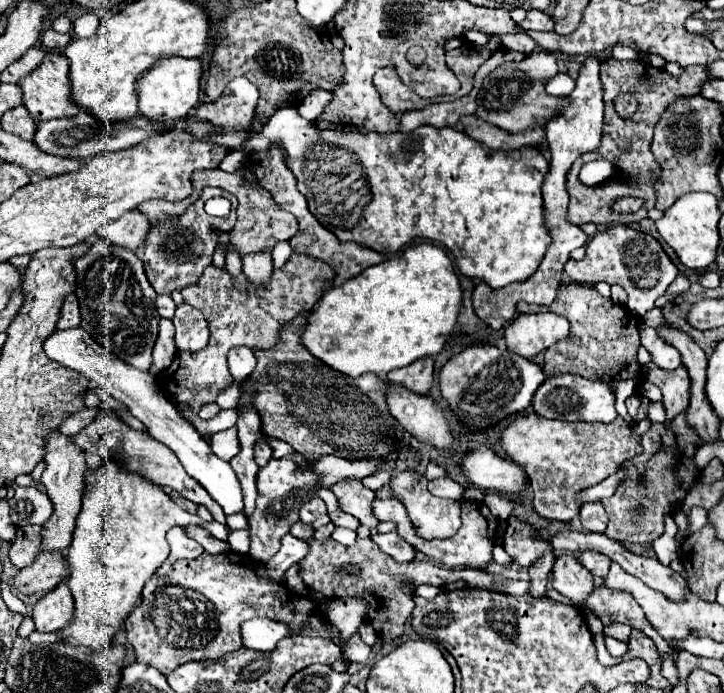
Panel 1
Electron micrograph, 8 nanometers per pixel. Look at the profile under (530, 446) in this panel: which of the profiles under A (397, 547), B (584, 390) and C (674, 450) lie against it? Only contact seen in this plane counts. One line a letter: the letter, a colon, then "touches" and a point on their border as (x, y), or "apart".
A: apart
B: touches (570, 421)
C: touches (625, 461)

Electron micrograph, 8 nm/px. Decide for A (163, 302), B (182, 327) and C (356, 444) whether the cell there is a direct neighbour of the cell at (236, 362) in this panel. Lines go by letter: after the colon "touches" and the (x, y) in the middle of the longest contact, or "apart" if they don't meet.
A: apart
B: apart
C: touches (256, 362)

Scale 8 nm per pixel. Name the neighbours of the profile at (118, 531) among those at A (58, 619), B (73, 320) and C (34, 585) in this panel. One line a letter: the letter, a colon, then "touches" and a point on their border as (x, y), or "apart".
A: touches (70, 622)
B: apart
C: touches (69, 566)

